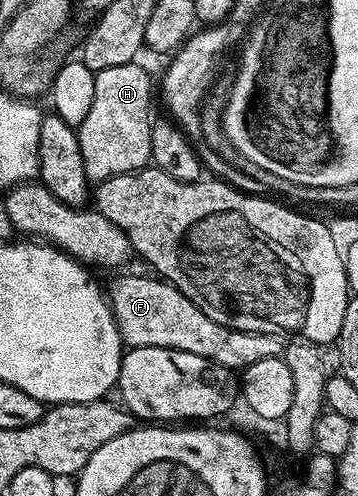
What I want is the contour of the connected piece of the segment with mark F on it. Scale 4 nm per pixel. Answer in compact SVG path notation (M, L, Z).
M124 274L107 287L108 301L112 304L112 315L120 333L120 341L125 347L131 348L174 348L194 352L194 356L206 356L206 360L222 364L233 372L243 372L250 364L258 364L258 360L279 358L285 349L285 339L275 334L262 332L246 332L245 330L232 330L229 326L218 324L194 304L178 287L171 282L161 280L159 277L143 278L140 274Z

